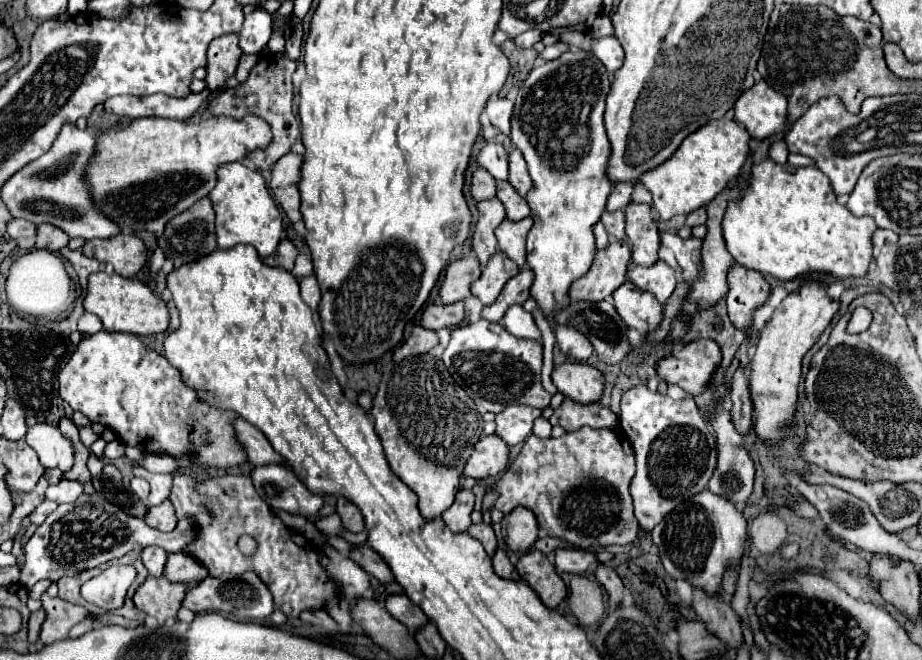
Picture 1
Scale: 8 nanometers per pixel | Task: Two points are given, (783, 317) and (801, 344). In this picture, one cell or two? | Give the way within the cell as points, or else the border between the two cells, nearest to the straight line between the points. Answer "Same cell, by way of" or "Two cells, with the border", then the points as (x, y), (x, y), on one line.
Same cell, by way of (788, 333)

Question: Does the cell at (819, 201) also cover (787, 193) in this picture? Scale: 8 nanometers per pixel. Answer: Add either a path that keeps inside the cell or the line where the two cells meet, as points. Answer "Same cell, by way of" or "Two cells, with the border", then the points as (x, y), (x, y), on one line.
Same cell, by way of (795, 191), (788, 191)

